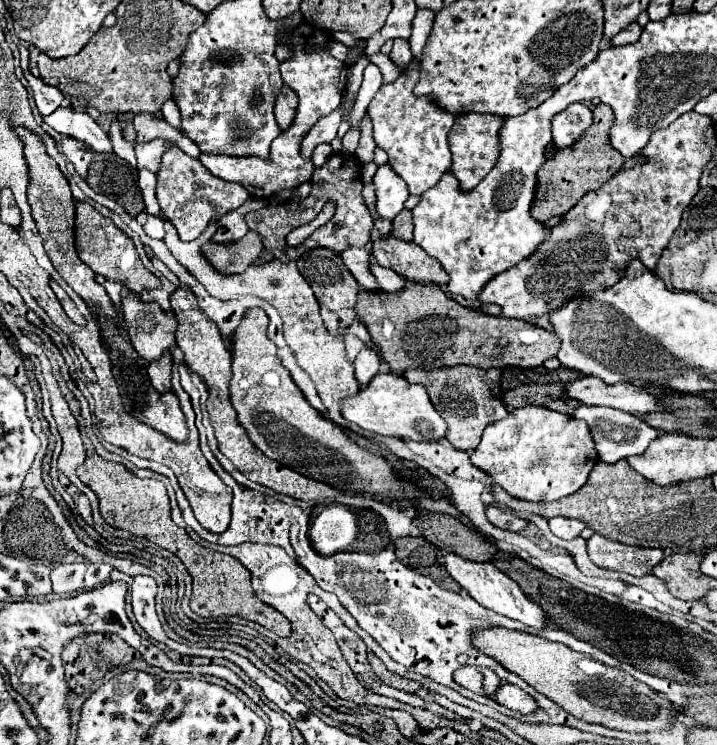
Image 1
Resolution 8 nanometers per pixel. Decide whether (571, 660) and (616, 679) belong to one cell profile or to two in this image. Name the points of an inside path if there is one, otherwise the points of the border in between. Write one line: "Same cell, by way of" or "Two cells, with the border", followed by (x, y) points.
Same cell, by way of (576, 671), (601, 685)

